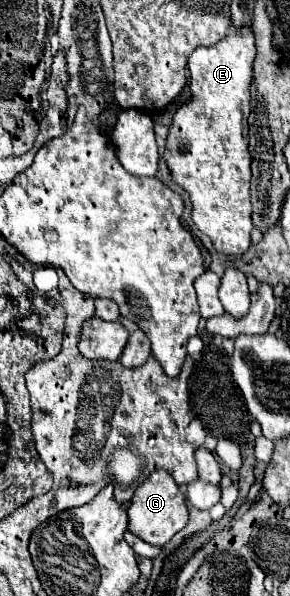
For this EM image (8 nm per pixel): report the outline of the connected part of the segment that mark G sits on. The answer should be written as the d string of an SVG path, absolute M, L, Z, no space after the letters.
M156 469L132 497L132 503L128 507L128 531L150 545L164 547L174 537L174 533L178 533L186 523L188 523L186 495L166 469Z

